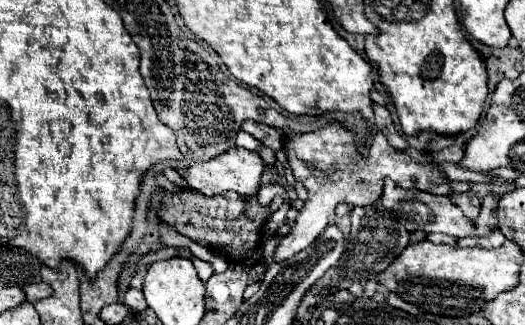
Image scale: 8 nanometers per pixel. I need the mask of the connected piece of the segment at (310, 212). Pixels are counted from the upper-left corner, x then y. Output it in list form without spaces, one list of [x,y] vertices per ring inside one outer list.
[[[331,122],[323,128],[317,128],[315,132],[305,132],[299,136],[283,138],[293,176],[297,182],[301,182],[307,188],[309,198],[305,200],[305,206],[299,212],[291,232],[281,240],[275,252],[275,260],[287,260],[293,254],[305,250],[325,230],[329,216],[335,214],[337,204],[341,202],[349,206],[373,204],[381,194],[385,178],[395,180],[401,188],[417,188],[417,190],[431,192],[437,196],[451,192],[449,180],[437,170],[433,162],[429,162],[429,158],[423,156],[415,160],[415,158],[405,156],[405,152],[395,150],[381,132],[375,134],[367,154],[363,154],[357,148],[355,140],[357,140],[357,134],[347,130],[339,122]]]

